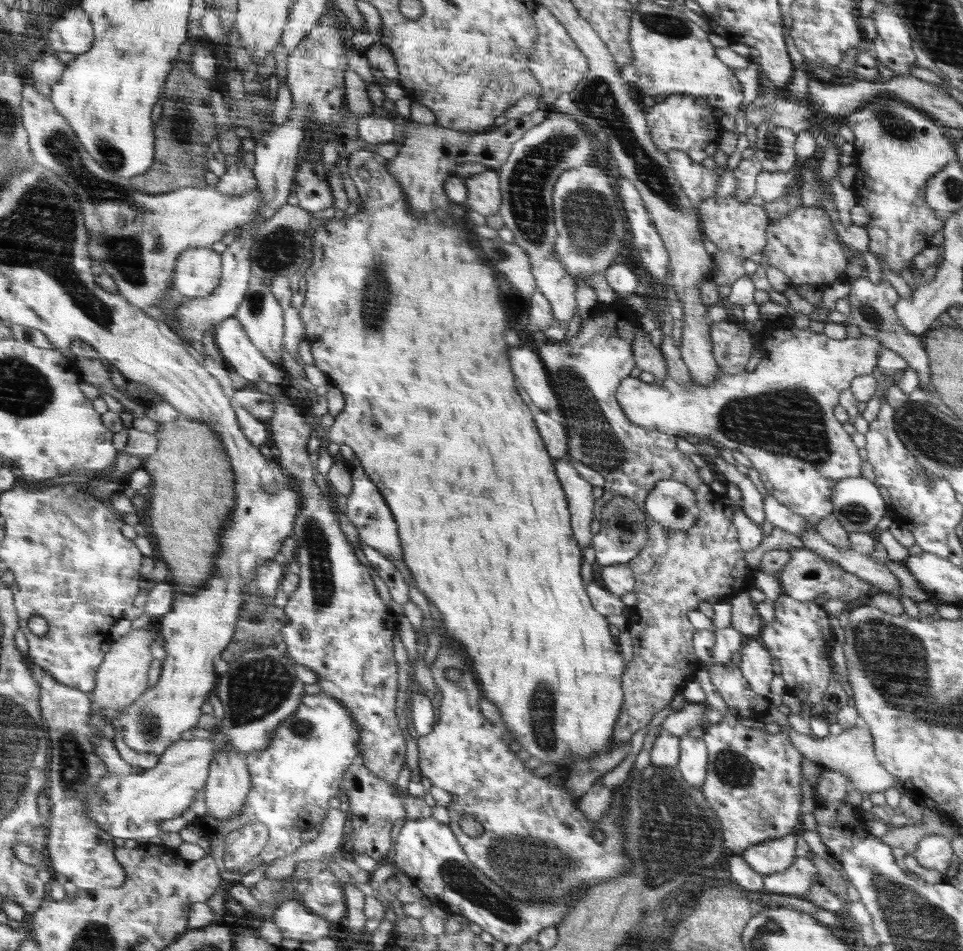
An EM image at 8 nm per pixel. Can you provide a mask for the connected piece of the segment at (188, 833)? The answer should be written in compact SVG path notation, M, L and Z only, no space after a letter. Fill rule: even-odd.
M324 693L305 695L299 710L286 718L274 735L268 749L246 756L252 788L242 812L228 822L220 822L208 811L180 831L184 841L196 843L208 851L220 870L220 877L225 880L236 883L240 876L261 865L266 868L272 861L292 855L300 848L302 832L324 822L330 810L330 798L338 795L344 772L359 755L361 735L356 719L342 701ZM252 823L266 826L268 840L250 863L238 872L230 871L224 865L224 837Z

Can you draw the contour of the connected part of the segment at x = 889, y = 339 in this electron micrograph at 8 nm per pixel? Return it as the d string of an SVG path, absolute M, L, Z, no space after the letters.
M858 277L853 279L850 285L850 293L845 297L850 304L849 318L861 330L861 334L876 337L881 345L896 352L906 360L908 367L918 373L918 388L925 392L925 389L933 388L930 366L928 366L928 355L924 351L921 337L910 334L902 324L895 312L895 304L900 300L900 295L890 283L880 281L879 284L873 284L868 277Z

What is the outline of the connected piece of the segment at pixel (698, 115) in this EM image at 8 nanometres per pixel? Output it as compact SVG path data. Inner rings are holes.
M674 94L648 108L647 128L652 131L652 142L665 154L670 150L682 150L694 162L702 164L704 158L714 156L720 142L718 128L708 126L718 126L718 120L710 116L708 102L698 96Z

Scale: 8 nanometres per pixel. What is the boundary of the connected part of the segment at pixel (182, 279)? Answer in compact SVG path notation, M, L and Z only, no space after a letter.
M192 247L180 255L174 282L184 298L208 297L222 285L223 278L223 254Z

